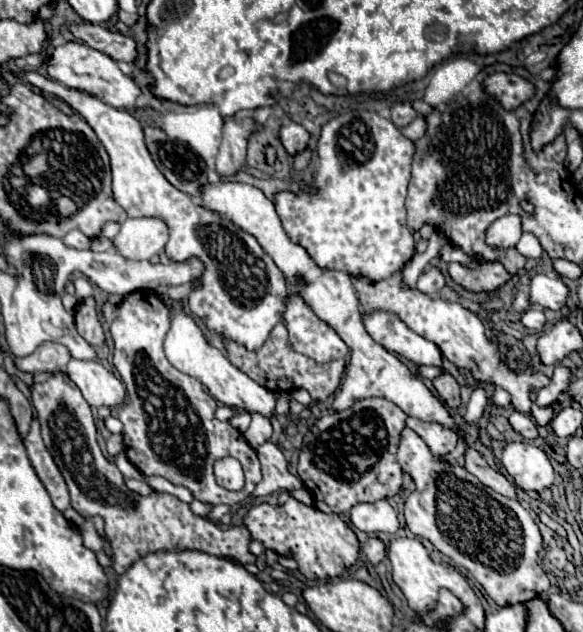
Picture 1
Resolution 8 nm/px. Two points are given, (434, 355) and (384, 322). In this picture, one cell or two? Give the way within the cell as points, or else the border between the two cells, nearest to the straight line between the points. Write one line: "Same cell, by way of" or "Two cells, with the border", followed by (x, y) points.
Same cell, by way of (427, 350), (413, 347), (395, 339)

